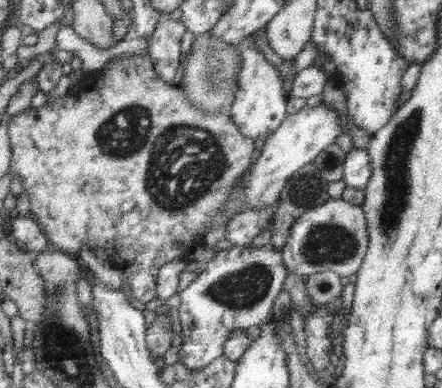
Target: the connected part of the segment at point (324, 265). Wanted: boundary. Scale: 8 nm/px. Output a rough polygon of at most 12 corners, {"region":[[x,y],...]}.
{"region":[[362,205],[306,210],[281,254],[290,274],[357,275],[370,247]]}

